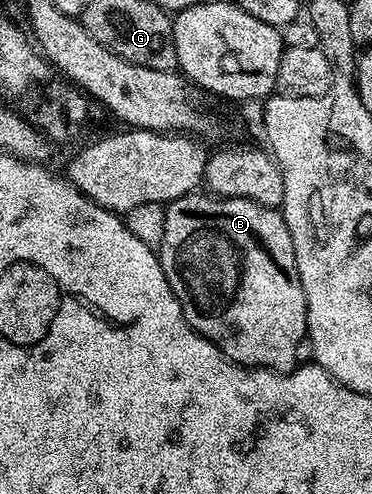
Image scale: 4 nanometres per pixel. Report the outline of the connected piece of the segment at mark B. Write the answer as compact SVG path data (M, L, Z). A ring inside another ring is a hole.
M191 193L173 199L165 204L164 241L157 247L158 260L164 269L164 277L168 277L168 285L172 285L172 293L176 293L176 301L180 301L180 309L184 313L184 321L196 333L200 333L208 341L212 341L233 363L242 367L262 367L265 371L275 371L287 375L299 366L298 346L303 346L306 333L306 298L304 285L300 285L300 273L296 269L296 253L292 249L292 233L288 233L288 225L284 221L281 210L265 207L251 199L220 199L209 193Z

